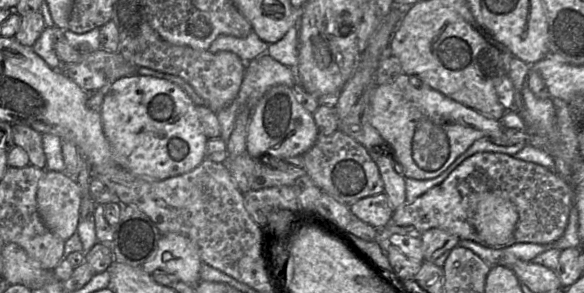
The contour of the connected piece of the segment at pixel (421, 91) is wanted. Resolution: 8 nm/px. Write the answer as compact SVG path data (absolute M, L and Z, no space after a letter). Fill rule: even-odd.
M400 74L393 82L377 85L371 93L370 123L392 150L405 178L433 179L443 173L476 140L504 131L499 120L464 106L424 84L417 76Z

